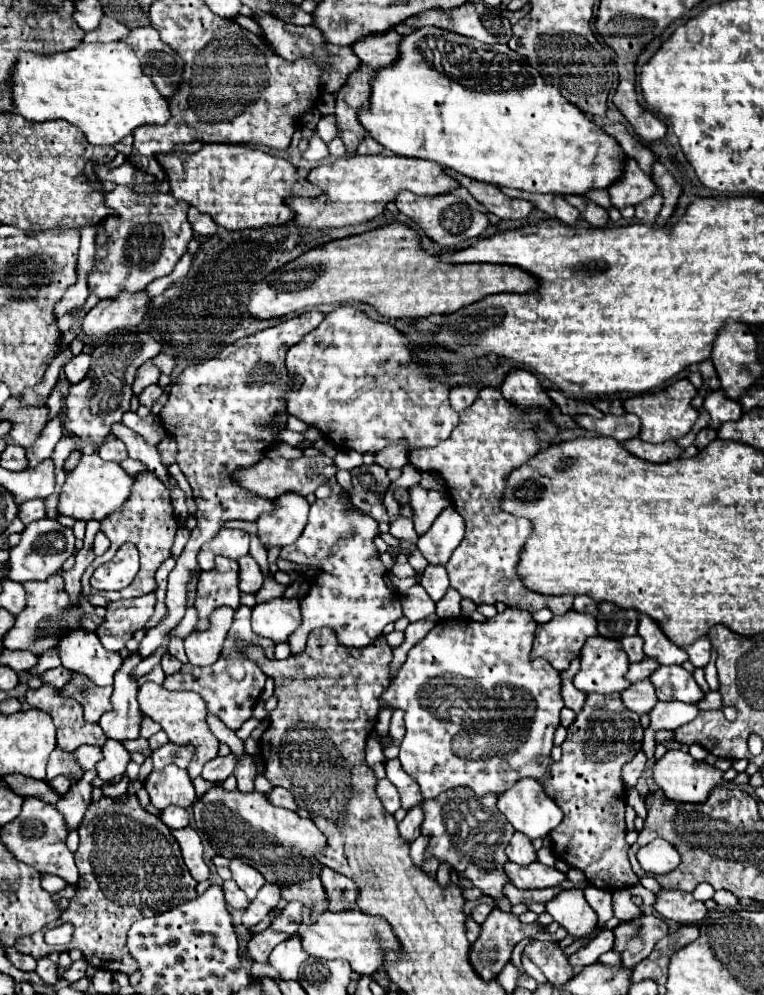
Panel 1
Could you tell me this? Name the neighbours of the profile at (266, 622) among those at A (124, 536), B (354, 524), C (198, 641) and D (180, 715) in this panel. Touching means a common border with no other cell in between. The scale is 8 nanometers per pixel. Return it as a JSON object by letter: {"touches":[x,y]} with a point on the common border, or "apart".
{"A":"apart","B":{"touches":[301,618]},"C":"apart","D":"apart"}

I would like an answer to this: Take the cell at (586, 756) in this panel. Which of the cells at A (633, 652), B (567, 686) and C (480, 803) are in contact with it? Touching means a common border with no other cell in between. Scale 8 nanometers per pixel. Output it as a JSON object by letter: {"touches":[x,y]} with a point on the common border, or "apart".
{"A":"apart","B":{"touches":[583,704]},"C":"apart"}

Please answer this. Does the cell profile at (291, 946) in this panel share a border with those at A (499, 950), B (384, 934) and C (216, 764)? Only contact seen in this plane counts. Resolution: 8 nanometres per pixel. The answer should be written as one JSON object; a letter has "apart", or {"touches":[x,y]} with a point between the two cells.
{"A":"apart","B":{"touches":[302,945]},"C":"apart"}

